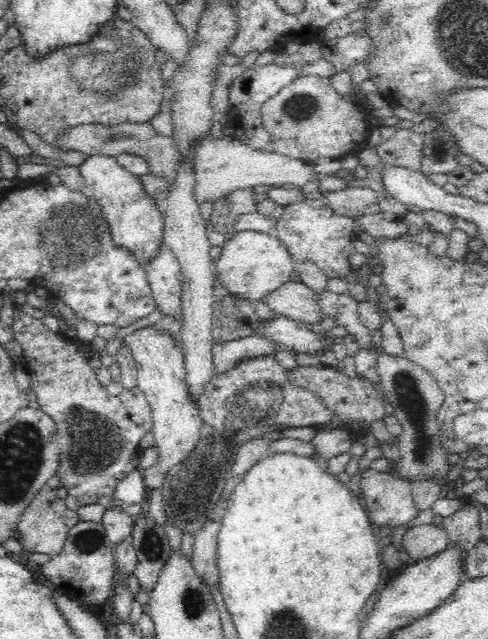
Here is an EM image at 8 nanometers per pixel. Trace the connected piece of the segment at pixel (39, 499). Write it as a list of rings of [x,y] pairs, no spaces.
[[[43,486],[32,502],[21,512],[18,521],[18,534],[25,551],[31,553],[45,553],[49,557],[57,555],[63,549],[69,531],[79,521],[78,511],[67,508],[59,496],[57,490],[51,490],[49,486]]]

